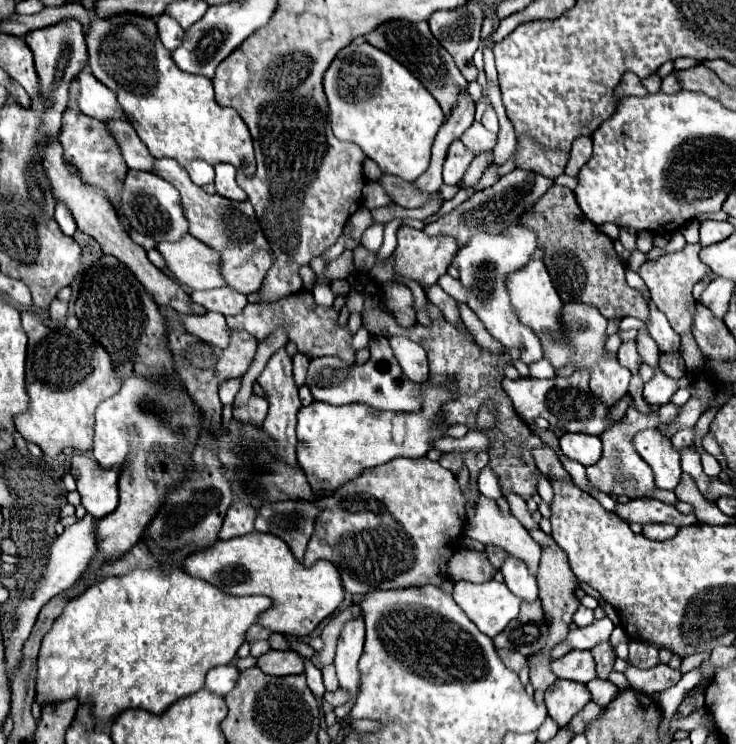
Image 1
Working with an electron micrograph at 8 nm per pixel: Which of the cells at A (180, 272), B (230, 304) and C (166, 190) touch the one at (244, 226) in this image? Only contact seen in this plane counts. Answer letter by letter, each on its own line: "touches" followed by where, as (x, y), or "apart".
A: touches (214, 250)
B: touches (235, 290)
C: touches (179, 196)

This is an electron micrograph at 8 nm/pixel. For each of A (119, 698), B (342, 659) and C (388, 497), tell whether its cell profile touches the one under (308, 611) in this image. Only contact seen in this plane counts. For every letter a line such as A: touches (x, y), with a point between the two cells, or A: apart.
A: touches (230, 593)
B: apart
C: touches (333, 565)

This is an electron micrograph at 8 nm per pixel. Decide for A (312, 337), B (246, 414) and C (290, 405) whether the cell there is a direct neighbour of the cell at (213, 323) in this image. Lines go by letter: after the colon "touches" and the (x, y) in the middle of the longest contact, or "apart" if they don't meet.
A: touches (227, 324)
B: apart
C: apart

